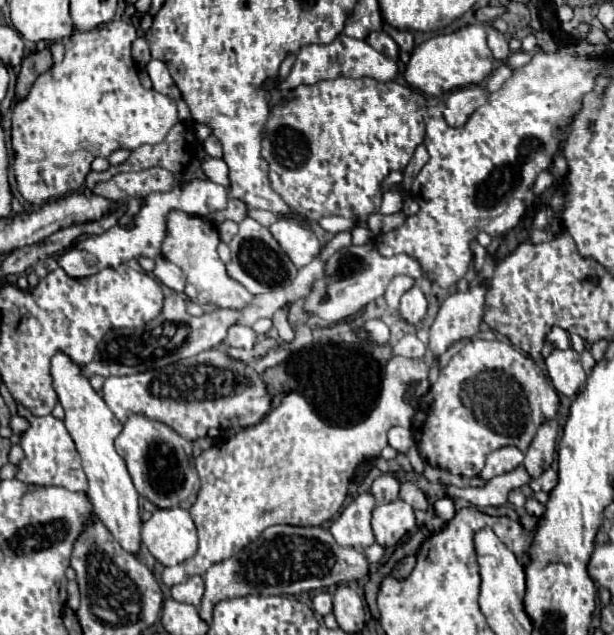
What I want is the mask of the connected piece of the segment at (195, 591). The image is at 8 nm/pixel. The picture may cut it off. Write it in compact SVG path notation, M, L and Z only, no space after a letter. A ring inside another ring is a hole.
M190 577L186 583L172 587L172 597L180 603L190 603L194 607L200 605L200 599L204 595L204 581L202 577Z

